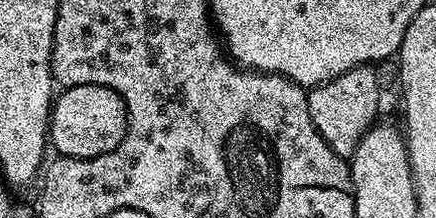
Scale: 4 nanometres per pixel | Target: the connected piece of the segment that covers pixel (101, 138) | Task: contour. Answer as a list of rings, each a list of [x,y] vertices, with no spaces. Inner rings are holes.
[[[96,84],[67,86],[53,99],[48,142],[63,158],[95,158],[117,148],[124,140],[127,124],[124,100],[112,88]]]

